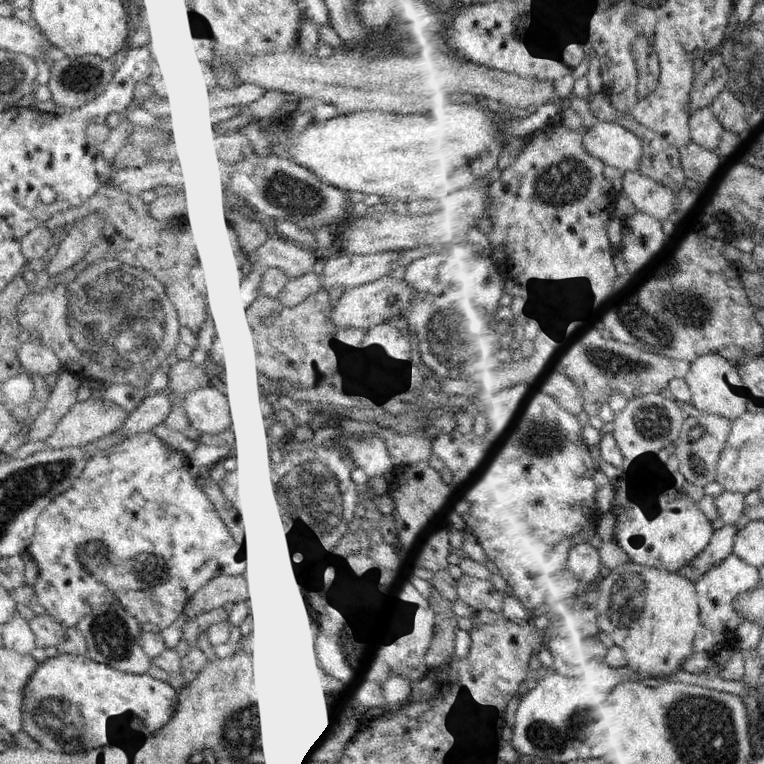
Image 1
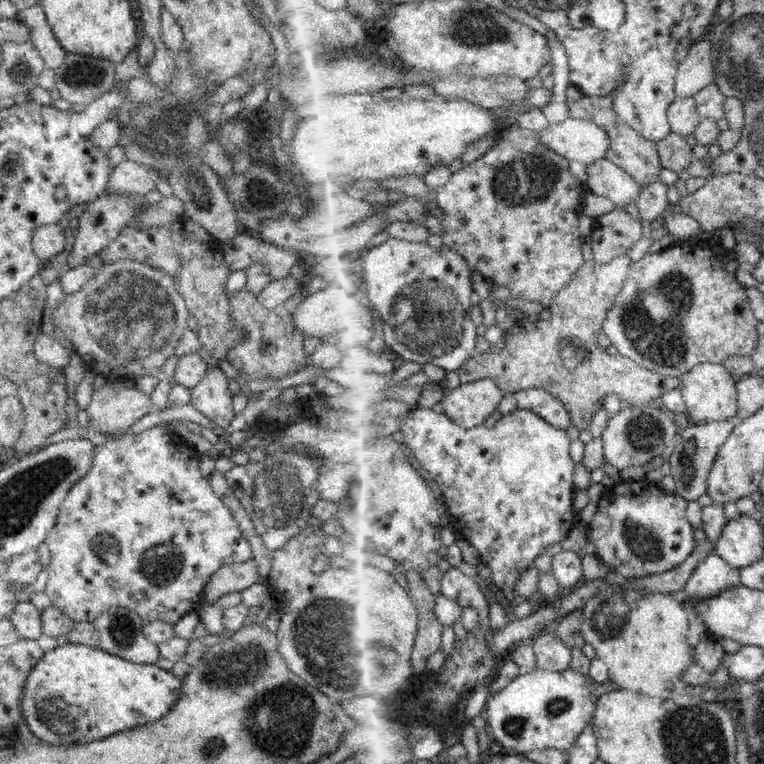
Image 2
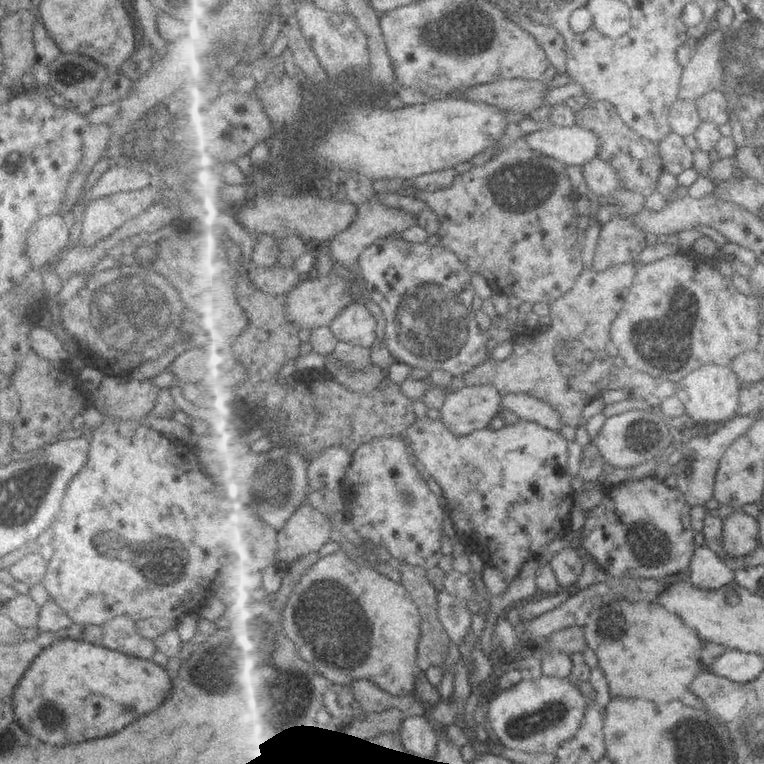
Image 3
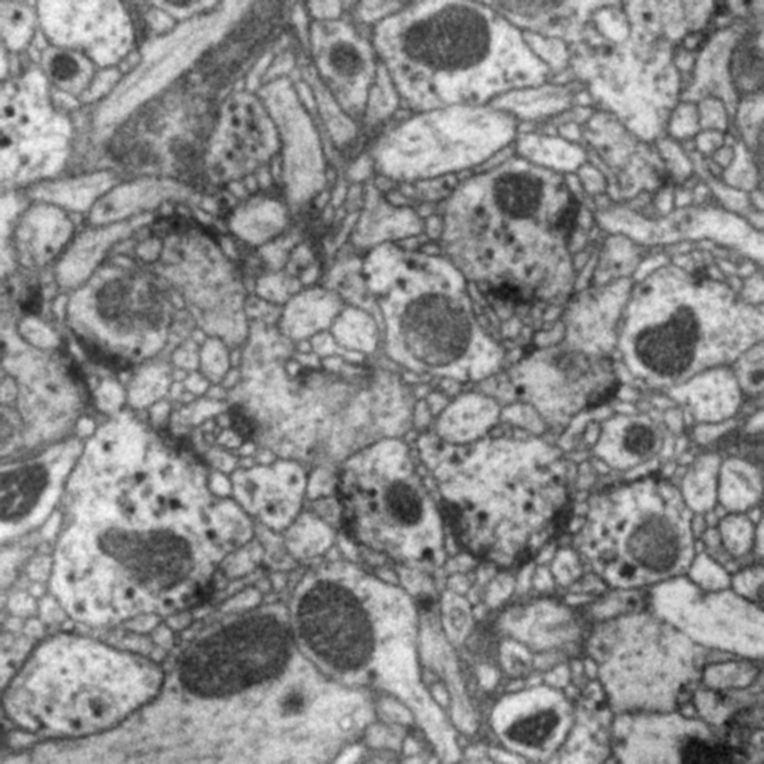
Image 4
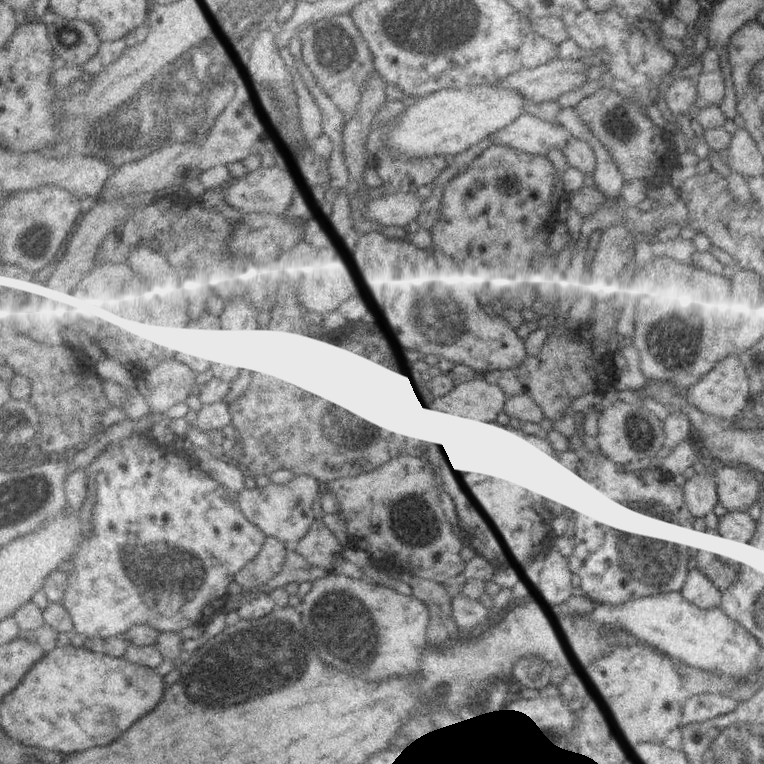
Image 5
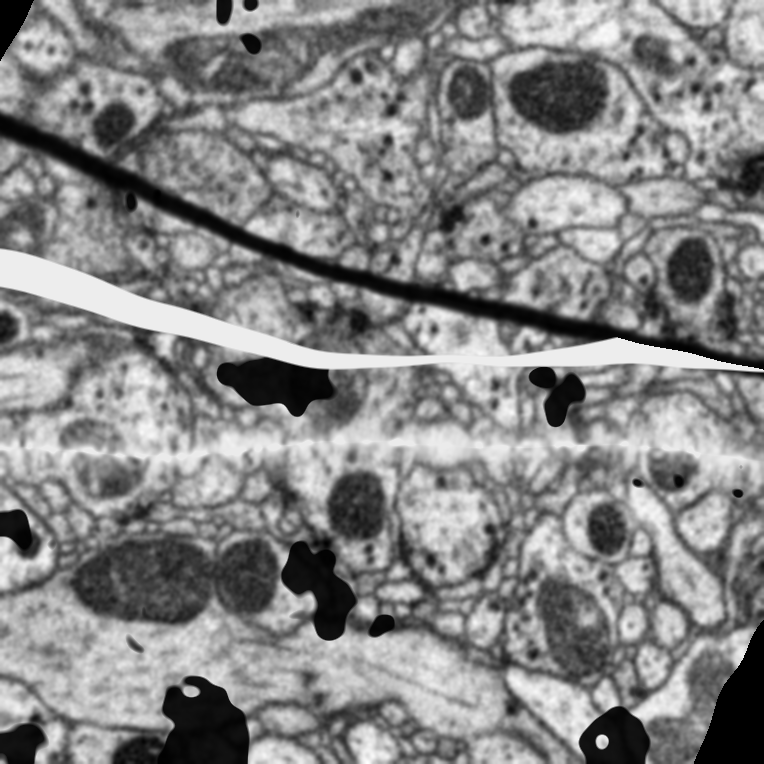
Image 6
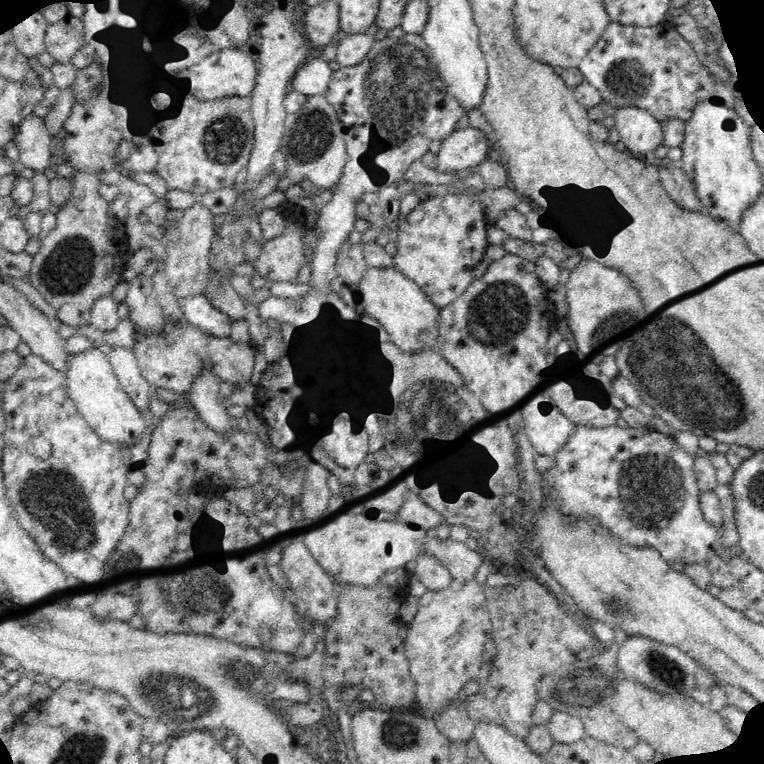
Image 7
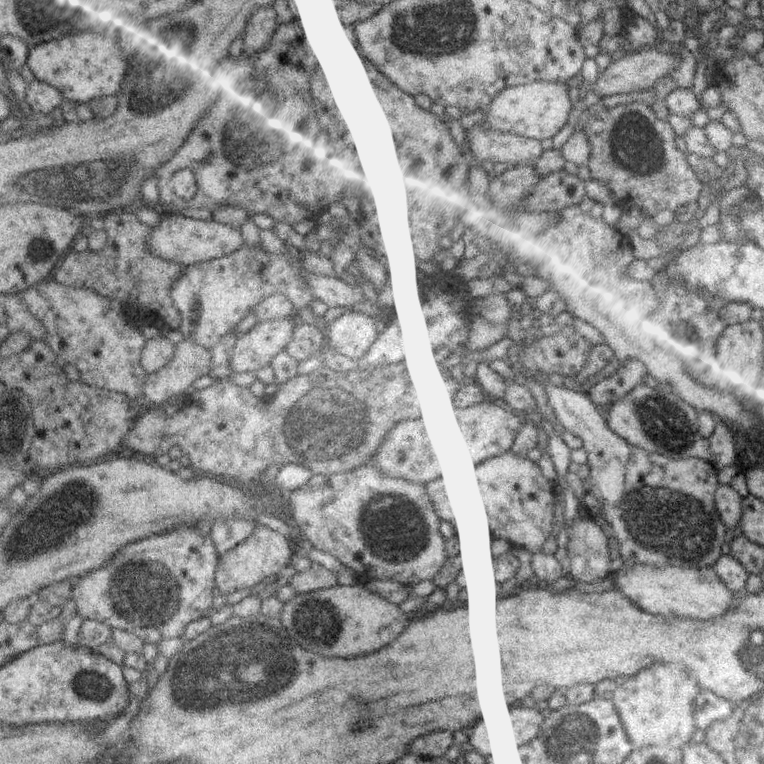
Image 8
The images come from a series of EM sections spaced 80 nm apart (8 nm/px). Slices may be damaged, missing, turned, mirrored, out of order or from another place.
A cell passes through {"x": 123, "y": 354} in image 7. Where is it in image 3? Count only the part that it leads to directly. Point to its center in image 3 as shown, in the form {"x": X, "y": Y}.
{"x": 576, "y": 146}

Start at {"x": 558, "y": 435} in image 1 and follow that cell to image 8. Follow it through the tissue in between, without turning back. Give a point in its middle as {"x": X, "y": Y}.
{"x": 516, "y": 503}

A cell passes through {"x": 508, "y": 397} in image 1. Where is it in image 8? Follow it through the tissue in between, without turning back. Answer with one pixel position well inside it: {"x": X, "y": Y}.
{"x": 423, "y": 450}

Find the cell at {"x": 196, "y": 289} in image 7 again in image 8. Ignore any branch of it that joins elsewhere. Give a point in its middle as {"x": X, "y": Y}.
{"x": 587, "y": 246}

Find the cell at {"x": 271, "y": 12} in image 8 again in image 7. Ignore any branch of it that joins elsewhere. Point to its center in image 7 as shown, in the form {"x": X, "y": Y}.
{"x": 123, "y": 605}

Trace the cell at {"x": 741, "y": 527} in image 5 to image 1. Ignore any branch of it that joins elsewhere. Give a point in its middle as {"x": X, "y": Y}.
{"x": 758, "y": 543}

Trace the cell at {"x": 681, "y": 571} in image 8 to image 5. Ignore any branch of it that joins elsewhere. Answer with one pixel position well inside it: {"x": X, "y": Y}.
{"x": 705, "y": 640}

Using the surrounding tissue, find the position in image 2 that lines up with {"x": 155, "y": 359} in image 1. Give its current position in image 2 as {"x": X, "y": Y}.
{"x": 166, "y": 353}

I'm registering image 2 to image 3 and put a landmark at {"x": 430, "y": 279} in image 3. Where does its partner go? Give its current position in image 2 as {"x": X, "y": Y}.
{"x": 429, "y": 276}

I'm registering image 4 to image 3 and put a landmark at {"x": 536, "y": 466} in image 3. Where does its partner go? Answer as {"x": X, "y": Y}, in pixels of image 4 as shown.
{"x": 536, "y": 472}

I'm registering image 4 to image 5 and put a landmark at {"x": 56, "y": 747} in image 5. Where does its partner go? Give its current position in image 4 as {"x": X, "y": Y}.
{"x": 51, "y": 732}

